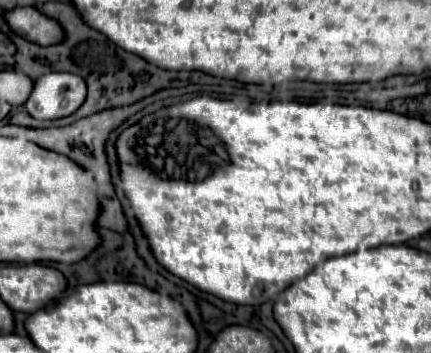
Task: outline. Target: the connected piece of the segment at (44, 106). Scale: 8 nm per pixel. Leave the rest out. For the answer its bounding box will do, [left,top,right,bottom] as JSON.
[24,73,86,119]

